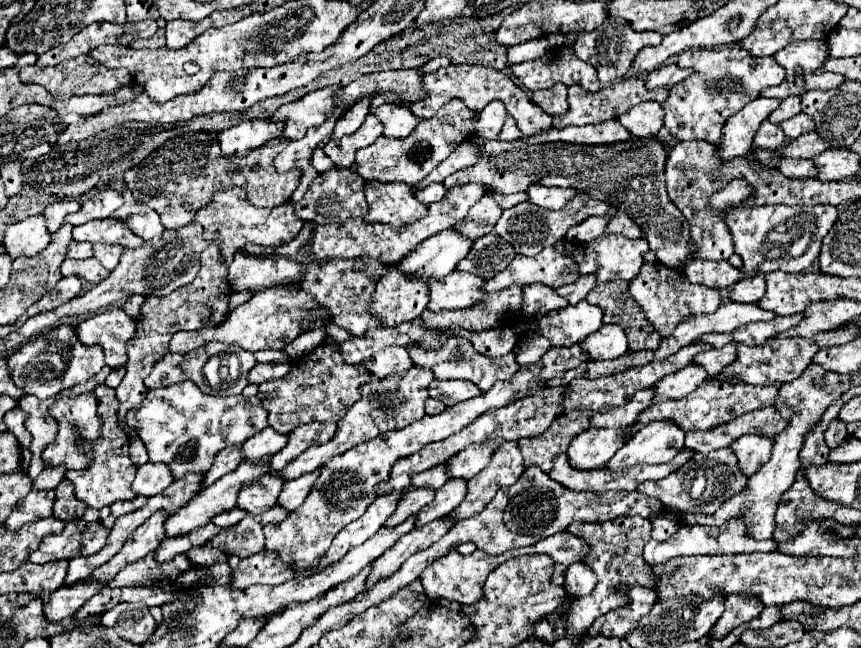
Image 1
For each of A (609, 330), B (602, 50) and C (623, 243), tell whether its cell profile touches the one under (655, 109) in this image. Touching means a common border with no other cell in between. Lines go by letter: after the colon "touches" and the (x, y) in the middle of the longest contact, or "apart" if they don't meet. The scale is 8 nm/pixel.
A: apart
B: apart
C: apart

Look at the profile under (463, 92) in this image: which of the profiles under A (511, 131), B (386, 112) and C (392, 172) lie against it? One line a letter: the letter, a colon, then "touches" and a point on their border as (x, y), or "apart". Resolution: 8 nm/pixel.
A: touches (516, 123)
B: touches (413, 113)
C: touches (450, 100)

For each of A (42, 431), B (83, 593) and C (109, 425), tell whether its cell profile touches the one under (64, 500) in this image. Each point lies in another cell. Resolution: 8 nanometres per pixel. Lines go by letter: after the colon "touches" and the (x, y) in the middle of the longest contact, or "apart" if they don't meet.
A: apart
B: apart
C: touches (74, 492)

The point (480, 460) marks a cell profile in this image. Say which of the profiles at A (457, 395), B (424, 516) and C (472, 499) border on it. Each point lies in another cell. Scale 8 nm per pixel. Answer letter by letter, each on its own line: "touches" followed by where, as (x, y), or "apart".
A: apart
B: touches (458, 477)
C: touches (487, 463)

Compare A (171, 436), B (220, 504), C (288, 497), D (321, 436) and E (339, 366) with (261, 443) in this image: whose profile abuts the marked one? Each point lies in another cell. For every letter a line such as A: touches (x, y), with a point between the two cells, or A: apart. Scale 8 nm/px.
A: touches (253, 435)
B: touches (254, 464)
C: apart
D: touches (280, 449)
E: touches (276, 431)

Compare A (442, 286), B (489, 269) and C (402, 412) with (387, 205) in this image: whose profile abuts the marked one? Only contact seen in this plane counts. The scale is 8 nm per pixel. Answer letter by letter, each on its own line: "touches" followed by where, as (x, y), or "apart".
A: apart
B: apart
C: apart

